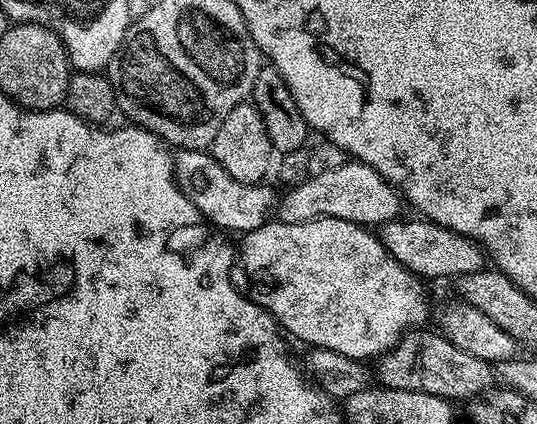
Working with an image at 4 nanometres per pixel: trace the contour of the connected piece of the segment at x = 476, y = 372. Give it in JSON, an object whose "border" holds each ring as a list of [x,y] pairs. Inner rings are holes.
{"border":[[[428,331],[405,334],[399,344],[375,362],[374,377],[380,380],[377,382],[383,388],[422,391],[426,395],[438,395],[453,403],[467,403],[493,388],[494,369],[489,362],[474,355],[466,355],[466,351],[454,347],[454,343],[450,343],[439,332],[424,332]]]}

